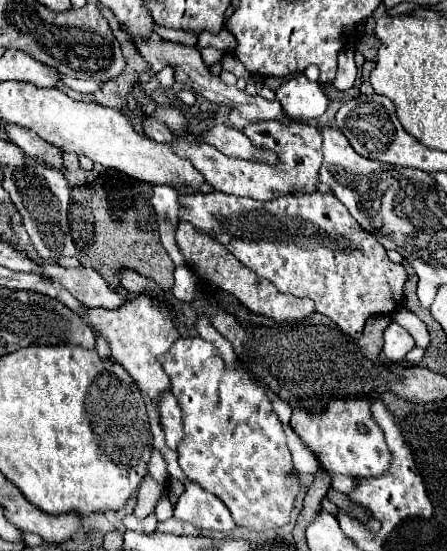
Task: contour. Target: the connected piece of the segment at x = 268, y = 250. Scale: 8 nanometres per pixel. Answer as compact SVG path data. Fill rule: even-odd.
M223 192L179 194L177 220L191 222L199 232L223 242L237 260L273 282L277 290L311 298L317 312L331 318L353 338L363 332L369 316L391 314L403 306L405 268L387 258L387 250L353 220L333 194L281 196L269 202ZM309 222L325 234L325 240L309 238Z

